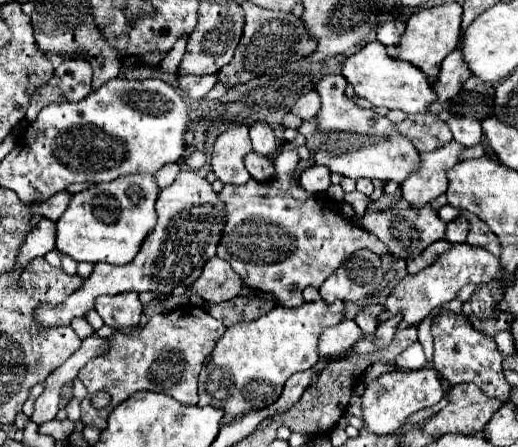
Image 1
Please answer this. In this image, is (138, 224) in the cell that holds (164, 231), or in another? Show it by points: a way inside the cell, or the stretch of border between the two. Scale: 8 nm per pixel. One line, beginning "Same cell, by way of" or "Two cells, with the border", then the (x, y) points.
Two cells, with the border (94, 264), (104, 262), (120, 266), (134, 260), (134, 257), (142, 248), (142, 243), (156, 226), (157, 213), (155, 204), (161, 190)

